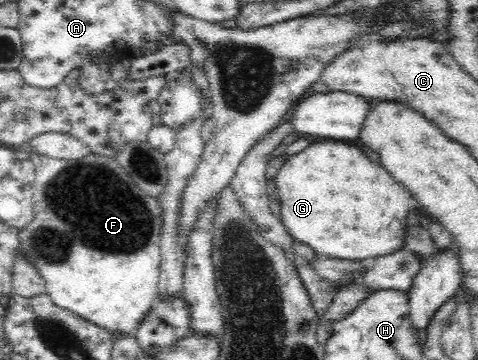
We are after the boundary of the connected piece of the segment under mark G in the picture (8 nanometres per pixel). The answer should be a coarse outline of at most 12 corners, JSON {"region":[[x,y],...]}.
{"region":[[319,142],[276,174],[280,222],[318,256],[404,248],[410,192]]}

